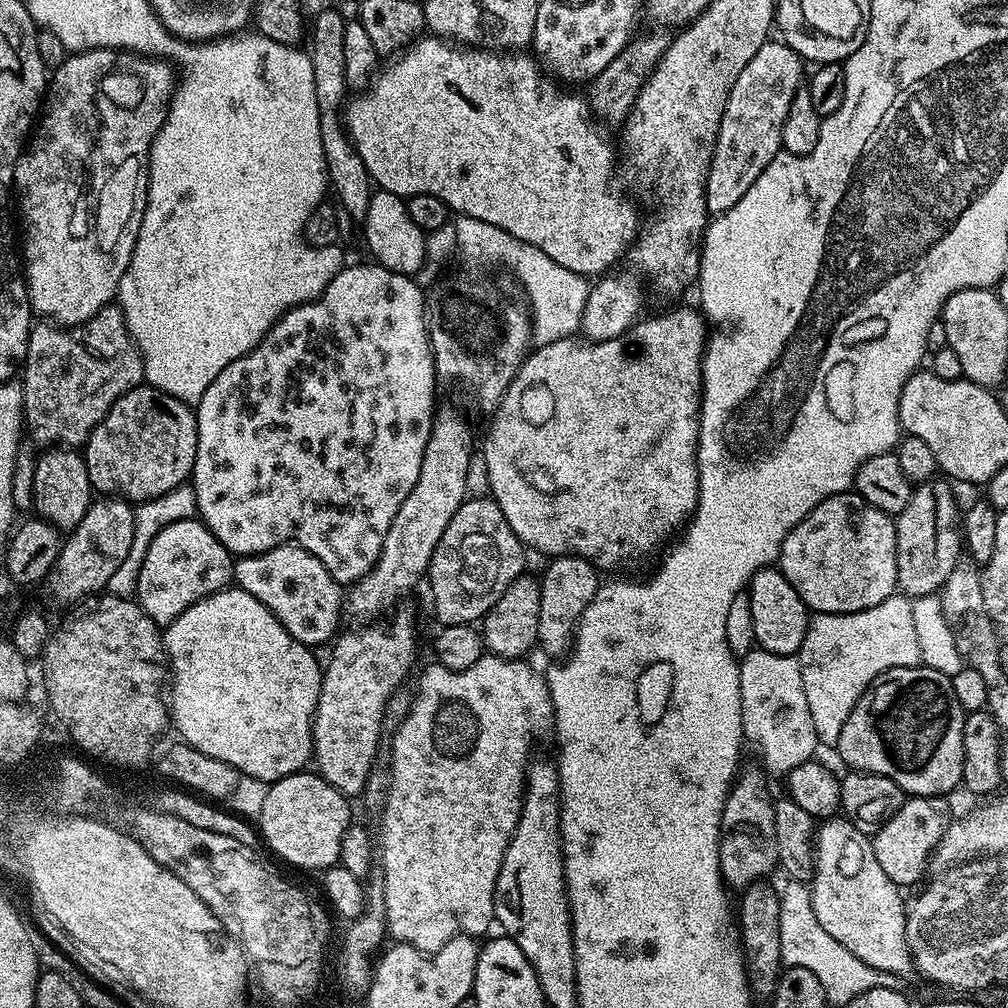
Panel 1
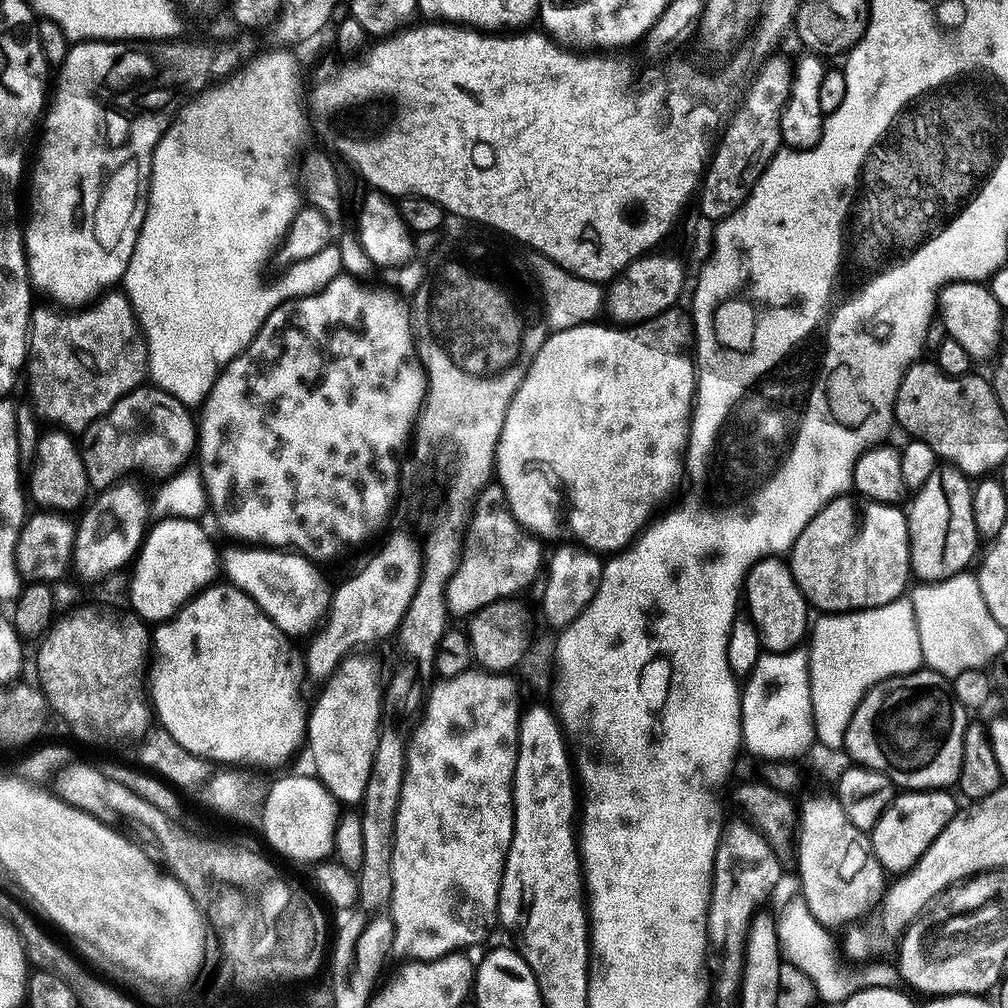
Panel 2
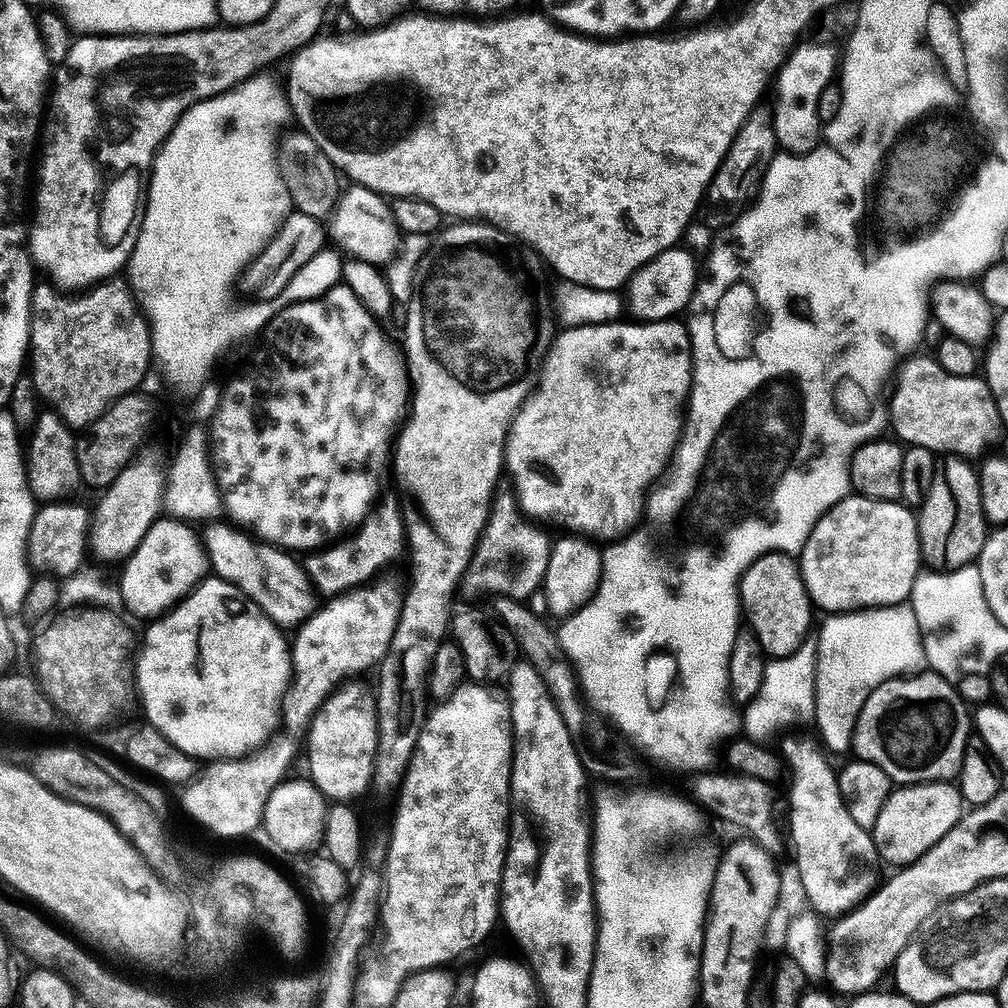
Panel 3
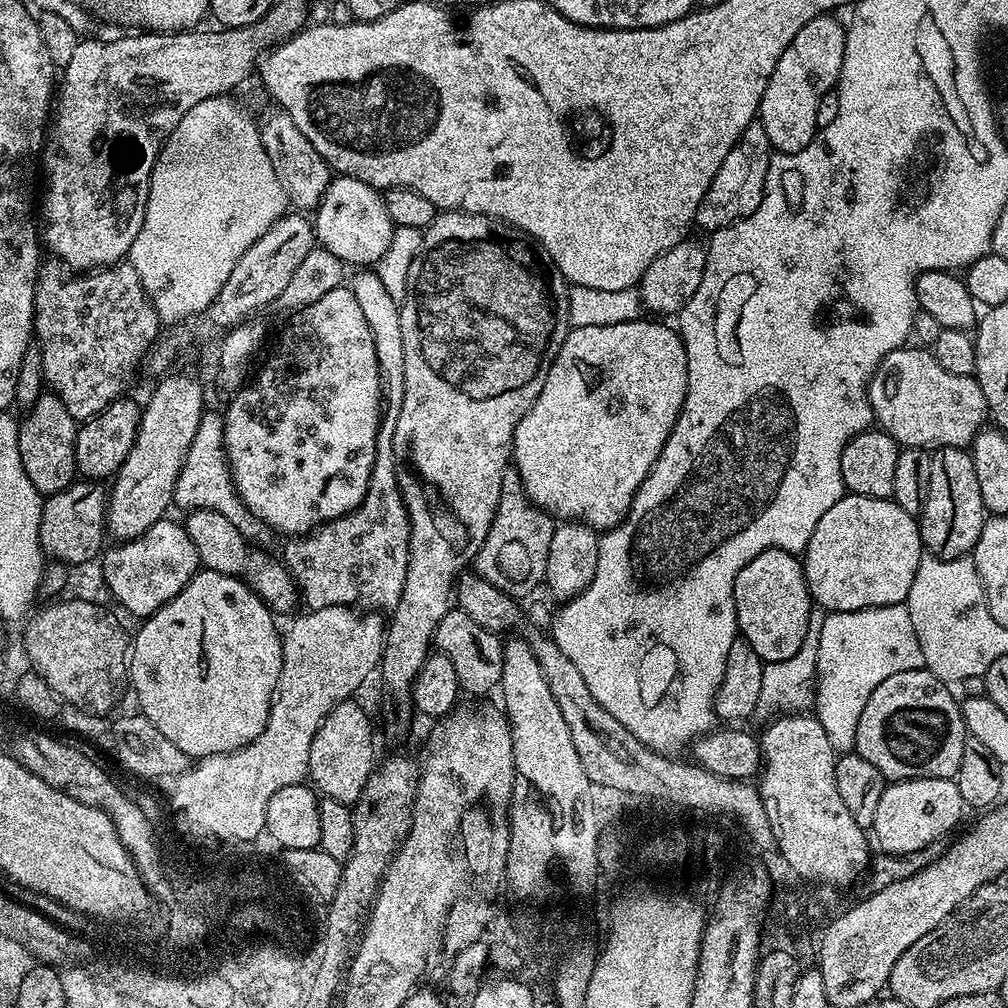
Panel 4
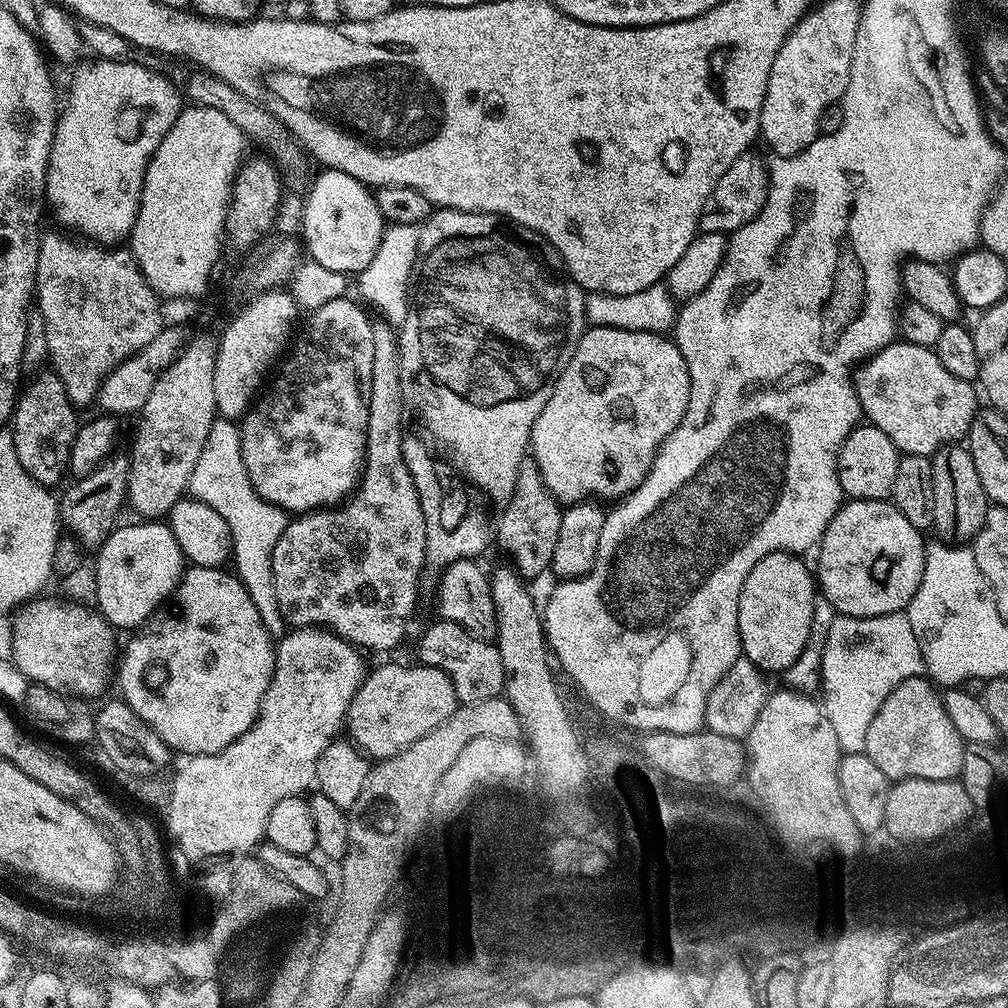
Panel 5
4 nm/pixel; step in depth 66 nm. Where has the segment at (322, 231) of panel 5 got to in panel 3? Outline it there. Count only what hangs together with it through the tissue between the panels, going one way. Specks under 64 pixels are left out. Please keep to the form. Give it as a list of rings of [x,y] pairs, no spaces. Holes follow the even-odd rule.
[[[359,186],[349,187],[349,192],[346,191],[335,201],[334,211],[330,216],[330,223],[332,222],[332,228],[330,224],[330,236],[337,240],[341,244],[339,247],[343,249],[345,253],[353,252],[357,256],[357,261],[363,262],[368,266],[384,266],[388,261],[396,255],[398,249],[402,244],[402,233],[396,226],[396,220],[392,217],[392,209],[389,201],[385,197],[381,196],[378,192],[372,192],[369,188],[362,188]]]

